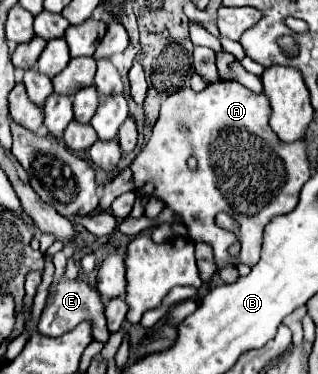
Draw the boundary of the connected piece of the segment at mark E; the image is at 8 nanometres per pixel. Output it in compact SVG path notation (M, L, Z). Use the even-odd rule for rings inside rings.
M65 276L59 278L59 282L49 290L51 302L45 306L41 320L39 320L39 332L51 338L63 336L67 332L71 332L79 322L89 320L93 324L93 338L99 342L107 342L109 340L109 330L107 330L107 322L105 322L105 314L103 314L103 304L99 298L99 292L89 286L87 280L83 280L81 276L75 280L69 280Z

